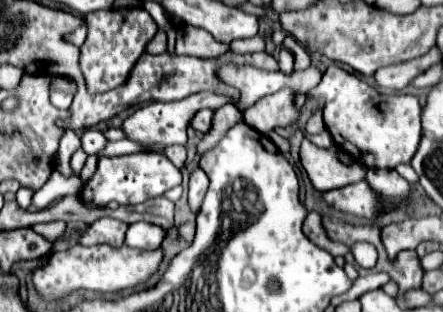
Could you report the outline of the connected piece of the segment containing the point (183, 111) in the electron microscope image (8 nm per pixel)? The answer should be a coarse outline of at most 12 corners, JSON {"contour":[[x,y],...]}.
{"contour":[[216,93],[150,103],[130,115],[128,139],[164,149],[186,145],[198,109],[216,111]]}

